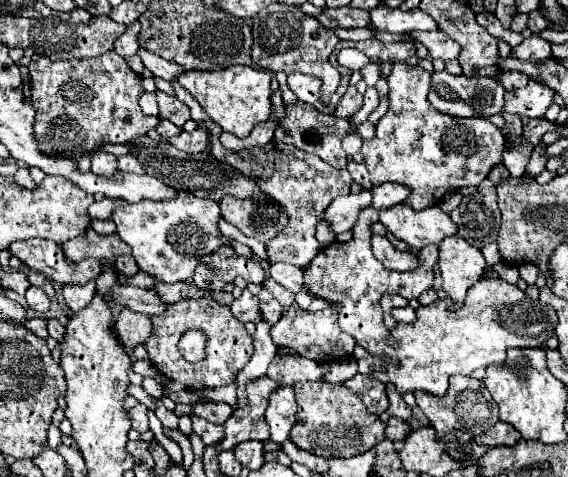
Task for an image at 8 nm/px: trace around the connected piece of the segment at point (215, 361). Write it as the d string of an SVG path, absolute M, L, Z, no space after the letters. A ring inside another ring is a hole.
M211 297L185 299L185 301L169 305L167 313L155 315L153 317L153 335L151 335L151 339L147 339L145 347L149 351L151 363L159 369L159 373L163 373L171 381L179 381L181 385L185 385L185 389L191 389L191 391L231 385L237 379L239 371L249 363L249 359L255 353L253 337L247 333L245 325L239 323L231 315L227 305L219 305ZM193 327L207 331L207 337L209 337L207 359L201 363L187 363L177 349L177 341L183 335L183 331L193 329Z

